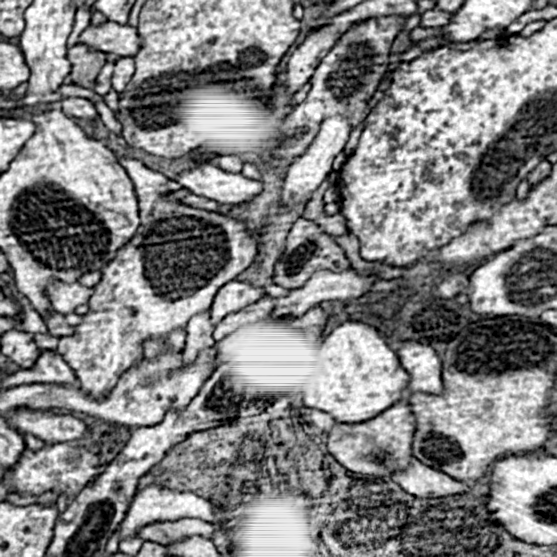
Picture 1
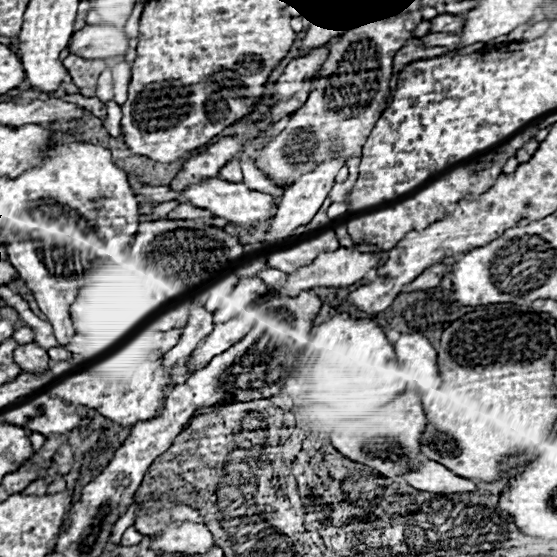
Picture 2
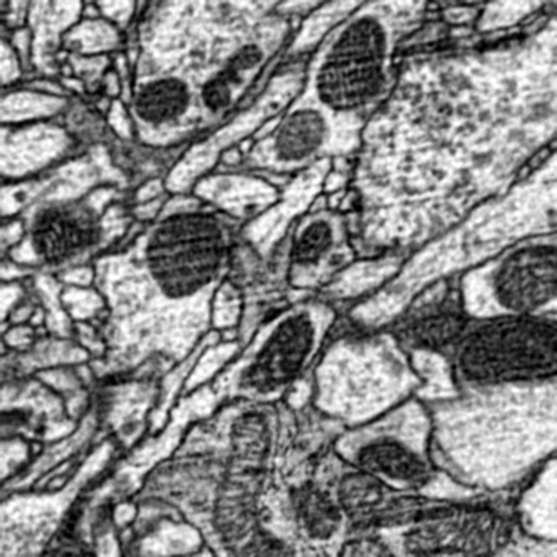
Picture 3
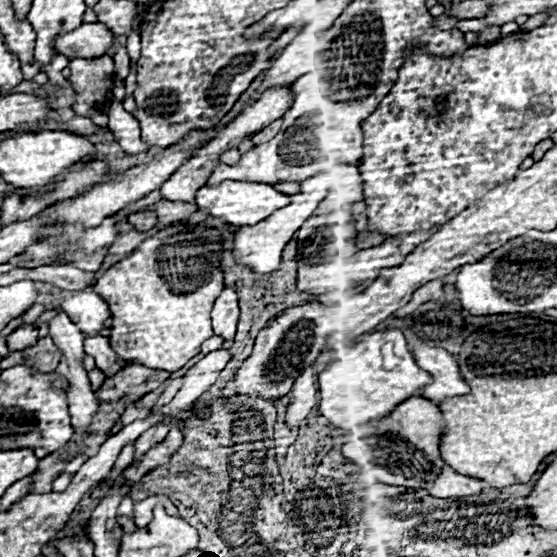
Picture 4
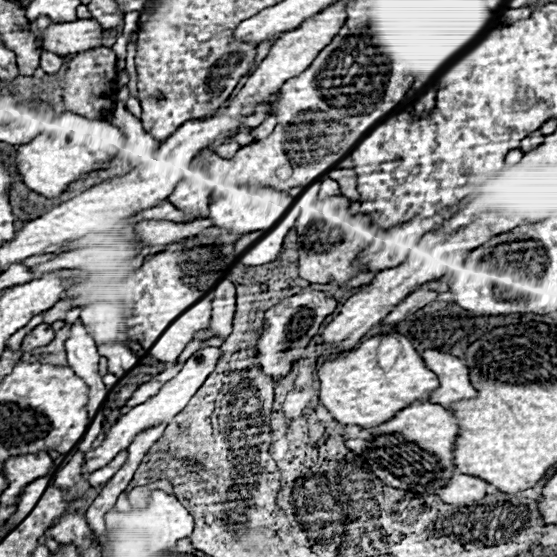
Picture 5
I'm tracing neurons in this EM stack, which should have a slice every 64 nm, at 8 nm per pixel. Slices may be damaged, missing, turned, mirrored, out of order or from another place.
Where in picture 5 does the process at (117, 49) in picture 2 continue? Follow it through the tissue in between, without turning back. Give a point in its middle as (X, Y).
(84, 34)

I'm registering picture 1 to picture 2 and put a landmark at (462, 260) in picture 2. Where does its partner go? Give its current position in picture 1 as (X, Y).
(473, 273)

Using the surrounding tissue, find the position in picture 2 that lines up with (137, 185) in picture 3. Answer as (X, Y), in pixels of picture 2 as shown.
(136, 192)

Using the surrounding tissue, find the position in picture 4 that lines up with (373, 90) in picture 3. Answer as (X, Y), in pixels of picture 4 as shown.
(372, 85)

